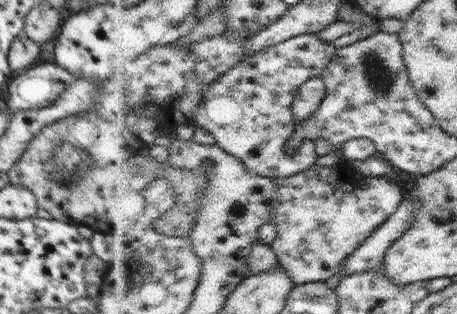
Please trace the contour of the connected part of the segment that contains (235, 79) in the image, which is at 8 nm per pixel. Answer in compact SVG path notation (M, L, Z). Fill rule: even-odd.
M310 33L269 46L257 54L247 54L239 66L233 67L229 73L217 79L217 82L207 91L196 118L197 126L213 133L217 137L217 144L230 155L241 159L253 174L285 179L313 168L318 164L319 159L317 141L307 139L295 155L287 151L289 139L297 133L294 106L301 87L304 87L311 78L324 75L337 52L338 48L333 45L333 42L325 41L320 34Z

